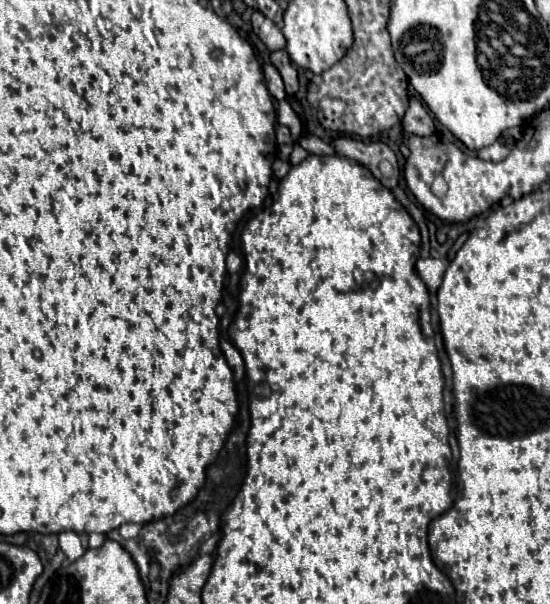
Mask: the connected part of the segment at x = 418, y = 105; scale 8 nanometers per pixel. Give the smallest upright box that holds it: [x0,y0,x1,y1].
[402,98,436,136]

